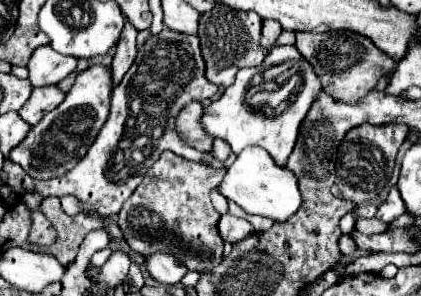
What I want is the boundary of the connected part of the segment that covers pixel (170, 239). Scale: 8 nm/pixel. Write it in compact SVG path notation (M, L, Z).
M166 150L150 166L142 184L124 202L118 214L118 224L122 228L124 240L132 250L144 256L150 256L154 252L170 252L182 264L186 264L188 270L208 272L216 268L222 262L224 242L216 228L220 214L210 202L210 192L220 184L220 178L224 178L224 168L216 170L206 164L190 162Z

